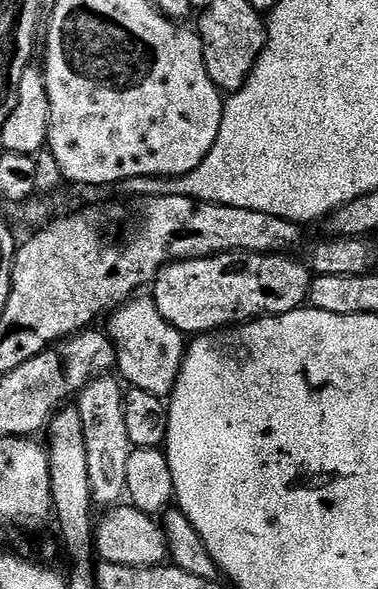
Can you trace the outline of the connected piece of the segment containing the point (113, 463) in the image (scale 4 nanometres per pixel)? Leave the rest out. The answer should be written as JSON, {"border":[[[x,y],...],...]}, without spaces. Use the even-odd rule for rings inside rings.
{"border":[[[109,374],[90,381],[88,387],[79,394],[79,407],[85,437],[87,438],[87,468],[91,478],[91,494],[94,505],[109,510],[120,505],[127,496],[128,459],[134,452],[133,443],[129,440],[127,418],[125,417],[125,392],[120,379]]]}

